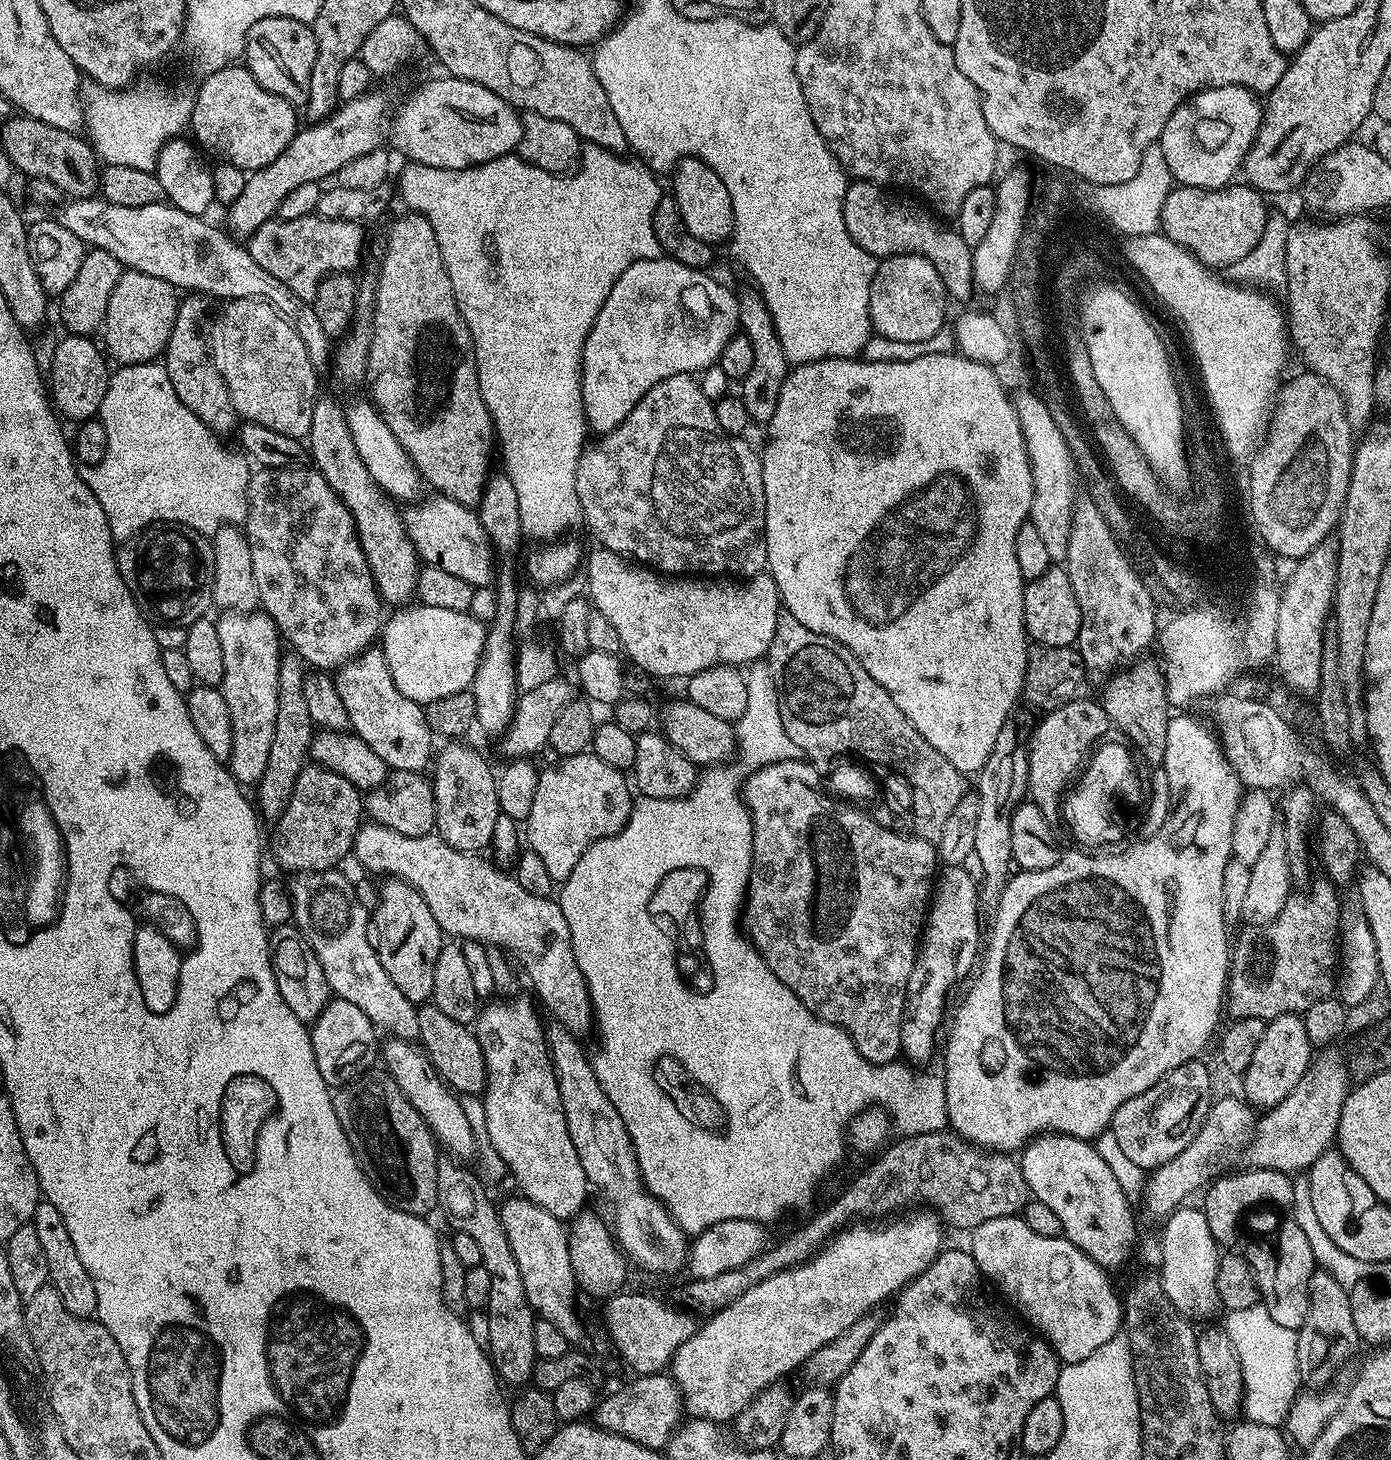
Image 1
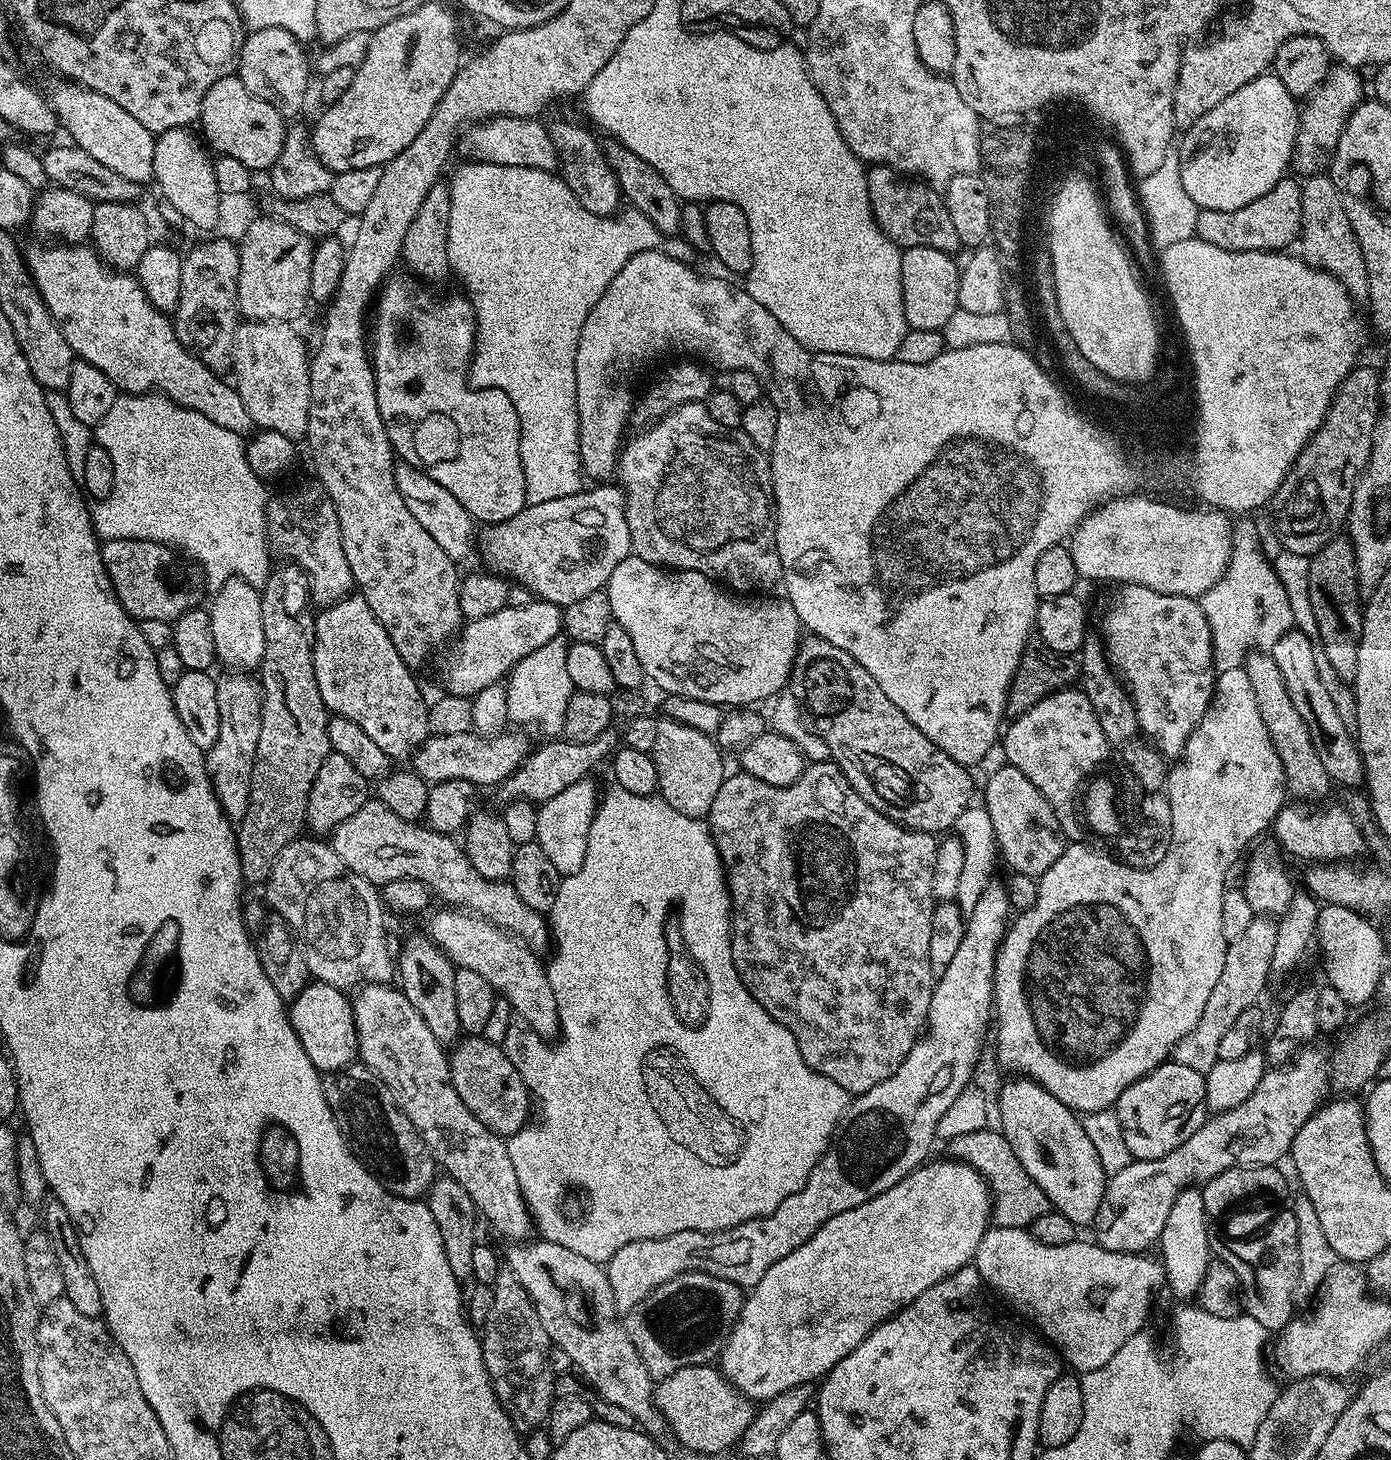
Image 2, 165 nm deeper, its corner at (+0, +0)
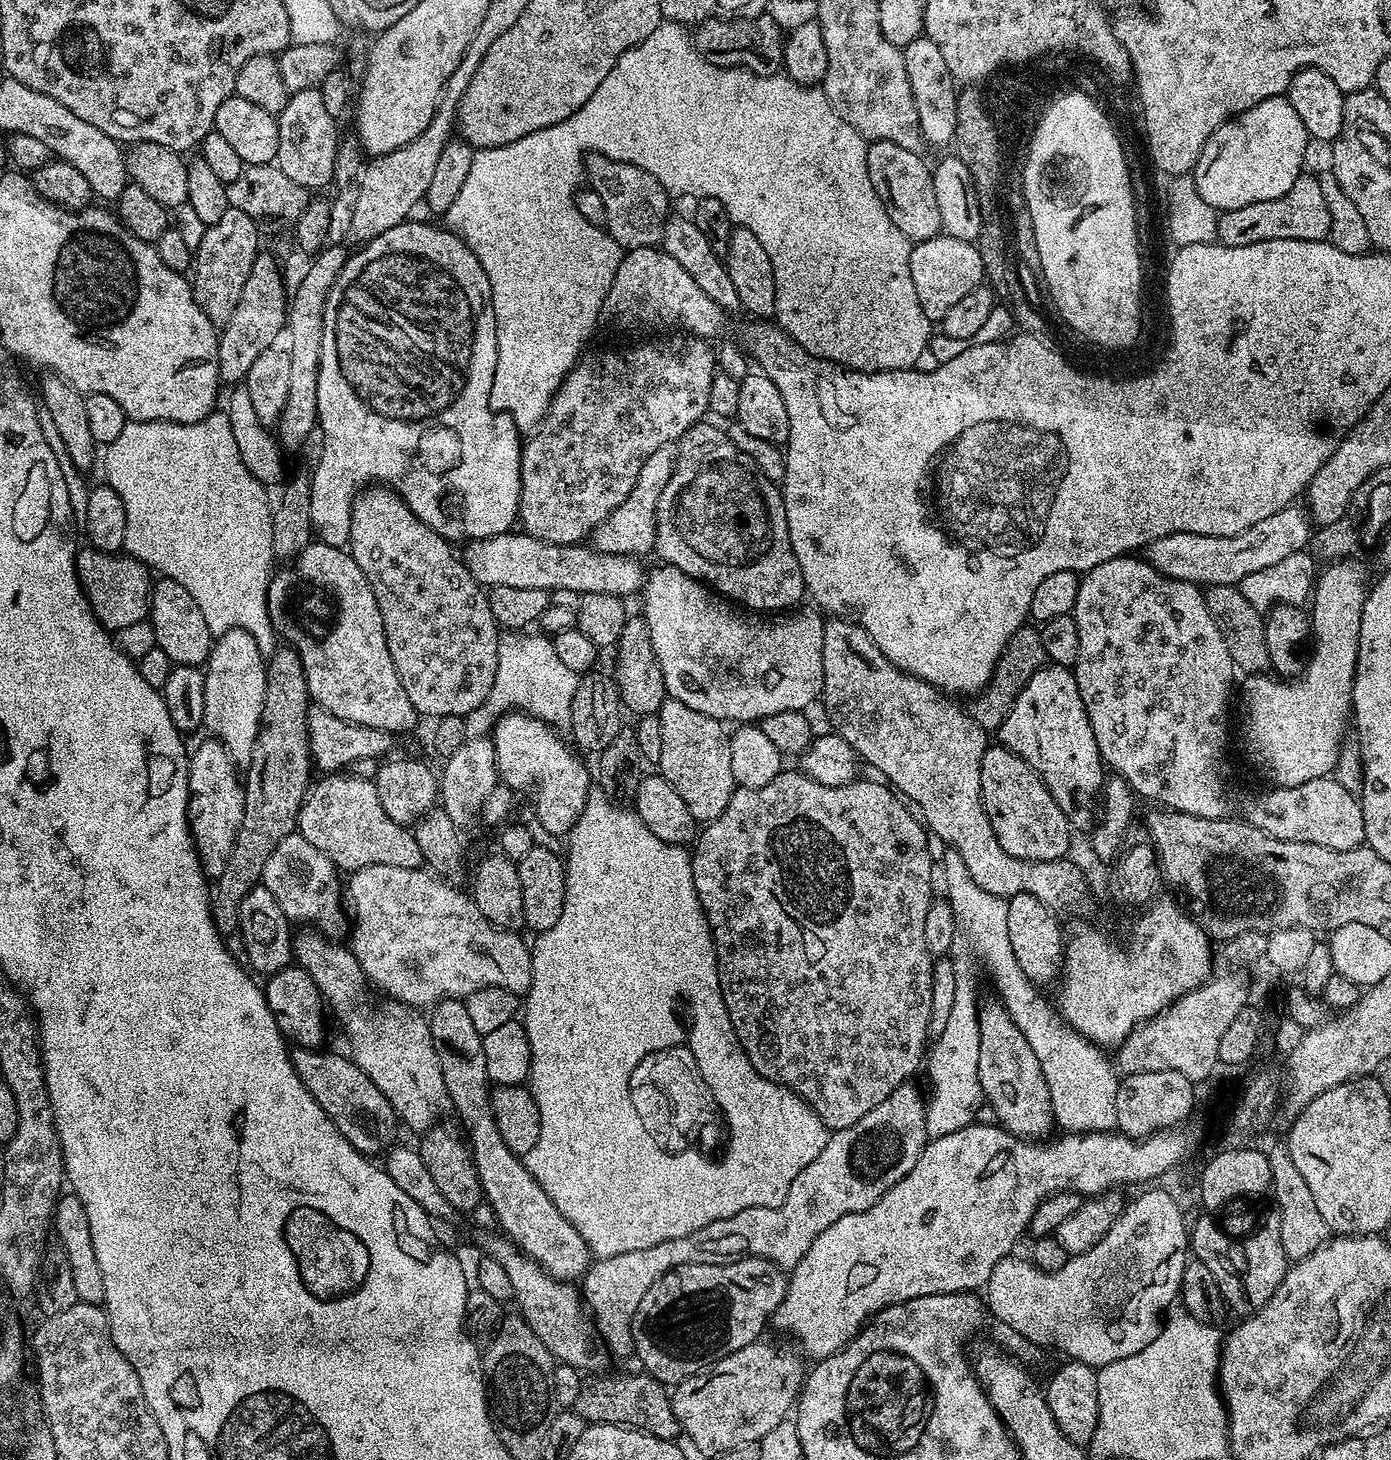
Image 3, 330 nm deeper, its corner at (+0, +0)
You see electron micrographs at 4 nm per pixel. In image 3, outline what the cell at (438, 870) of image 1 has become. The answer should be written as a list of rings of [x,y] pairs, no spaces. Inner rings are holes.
[[[328,774],[322,779],[325,780],[317,779],[309,787],[308,796],[300,808],[298,834],[306,838],[310,846],[318,846],[318,850],[322,850],[322,854],[326,854],[326,858],[330,858],[337,869],[351,874],[366,866],[419,868],[424,864],[415,835],[405,825],[394,822],[386,810],[382,810],[382,802],[378,802],[378,790],[371,779],[353,774]]]

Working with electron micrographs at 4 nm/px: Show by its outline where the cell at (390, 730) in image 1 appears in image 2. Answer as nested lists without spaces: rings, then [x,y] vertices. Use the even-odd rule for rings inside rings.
[[[349,594],[319,611],[314,616],[316,642],[312,653],[322,702],[331,715],[355,722],[393,761],[411,757],[430,735],[429,701],[420,693],[413,669],[402,662],[390,634],[382,630],[382,622],[374,618],[374,610],[366,606],[363,596]]]

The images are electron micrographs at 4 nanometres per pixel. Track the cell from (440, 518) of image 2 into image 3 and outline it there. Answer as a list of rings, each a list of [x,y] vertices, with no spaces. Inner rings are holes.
[[[520,530],[474,540],[467,547],[462,559],[470,574],[480,585],[492,588],[519,586],[521,590],[568,590],[571,594],[593,592],[629,598],[635,592],[637,595],[646,581],[646,569],[639,559],[598,552],[590,546],[547,544]]]

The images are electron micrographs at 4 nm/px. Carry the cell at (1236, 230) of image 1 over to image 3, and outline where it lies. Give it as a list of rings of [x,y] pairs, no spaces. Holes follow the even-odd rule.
[[[1301,174],[1294,186],[1282,194],[1282,198],[1250,202],[1250,206],[1221,211],[1216,240],[1226,246],[1254,246],[1254,242],[1275,240],[1328,240],[1329,230],[1330,212],[1322,195],[1320,181],[1315,175]]]

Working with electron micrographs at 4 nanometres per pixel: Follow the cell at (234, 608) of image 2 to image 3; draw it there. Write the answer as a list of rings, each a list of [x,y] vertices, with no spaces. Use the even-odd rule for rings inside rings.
[[[235,628],[222,634],[212,645],[212,653],[208,655],[208,663],[204,668],[206,678],[206,710],[204,711],[203,727],[209,728],[211,735],[219,740],[230,754],[237,766],[247,766],[256,749],[256,739],[260,729],[262,710],[266,702],[266,682],[268,670],[266,657],[258,650],[258,644],[246,630]]]

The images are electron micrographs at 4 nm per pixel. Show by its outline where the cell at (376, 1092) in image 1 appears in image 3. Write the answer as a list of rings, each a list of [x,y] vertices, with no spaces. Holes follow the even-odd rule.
[[[299,1046],[291,1049],[292,1065],[302,1086],[310,1090],[314,1102],[322,1106],[324,1113],[344,1135],[346,1142],[354,1146],[354,1150],[369,1158],[375,1157],[375,1152],[383,1153],[393,1143],[392,1131],[398,1128],[398,1117],[392,1111],[392,1104],[347,1055],[335,1056],[332,1052],[324,1051]]]

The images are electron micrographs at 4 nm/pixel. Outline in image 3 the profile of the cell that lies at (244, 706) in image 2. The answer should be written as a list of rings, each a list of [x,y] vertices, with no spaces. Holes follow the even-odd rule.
[[[207,738],[191,753],[188,761],[188,829],[200,856],[205,876],[220,877],[234,850],[235,839],[243,822],[244,786],[238,766],[224,745]]]

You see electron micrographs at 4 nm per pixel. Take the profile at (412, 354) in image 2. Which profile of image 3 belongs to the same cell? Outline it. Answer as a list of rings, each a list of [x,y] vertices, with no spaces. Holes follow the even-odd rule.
[[[405,222],[394,226],[390,230],[386,230],[386,234],[378,234],[378,238],[367,241],[359,250],[353,251],[348,257],[348,261],[344,263],[342,274],[338,274],[338,278],[334,282],[334,286],[330,290],[330,294],[326,298],[326,306],[324,307],[324,325],[322,326],[322,342],[320,343],[320,361],[318,362],[318,421],[319,435],[324,435],[324,445],[320,448],[320,461],[316,464],[316,469],[311,469],[310,479],[312,481],[312,489],[310,490],[310,518],[315,535],[321,544],[335,544],[344,546],[348,543],[348,535],[350,534],[350,518],[352,517],[352,501],[358,495],[359,486],[368,486],[375,482],[380,486],[390,486],[392,491],[403,500],[404,505],[412,511],[418,519],[426,522],[426,526],[430,526],[433,530],[443,536],[449,542],[457,542],[456,540],[474,541],[485,540],[491,536],[497,536],[503,532],[509,531],[517,523],[520,515],[520,450],[522,447],[521,433],[516,431],[516,425],[512,423],[512,417],[504,414],[501,420],[495,416],[493,405],[490,403],[492,395],[492,371],[496,368],[496,319],[494,318],[494,306],[492,305],[492,291],[490,290],[490,278],[486,278],[486,270],[482,270],[482,262],[478,262],[478,258],[469,248],[464,245],[464,241],[456,235],[455,232],[447,227],[435,228],[432,224],[412,224],[413,222]]]

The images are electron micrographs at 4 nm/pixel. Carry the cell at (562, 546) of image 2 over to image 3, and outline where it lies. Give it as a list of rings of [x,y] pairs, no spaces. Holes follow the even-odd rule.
[[[671,447],[654,450],[654,454],[646,458],[646,466],[642,466],[634,490],[630,490],[626,502],[622,502],[622,506],[615,508],[593,530],[590,537],[591,547],[598,552],[633,558],[644,558],[647,552],[651,553],[656,546],[656,511],[660,492],[666,488],[666,482],[670,482],[670,474],[675,465],[676,457]]]

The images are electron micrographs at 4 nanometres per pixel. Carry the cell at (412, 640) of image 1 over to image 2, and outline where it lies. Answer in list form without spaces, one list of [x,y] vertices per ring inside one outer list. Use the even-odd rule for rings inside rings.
[[[535,598],[528,605],[508,606],[498,610],[498,614],[467,621],[451,645],[448,677],[444,680],[448,688],[445,689],[454,696],[473,698],[486,686],[501,683],[512,667],[526,658],[526,654],[534,654],[538,646],[546,646],[546,642],[561,635],[563,626],[564,613],[561,608],[554,602]]]

